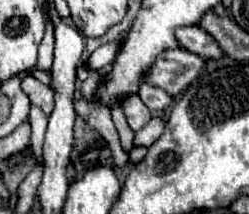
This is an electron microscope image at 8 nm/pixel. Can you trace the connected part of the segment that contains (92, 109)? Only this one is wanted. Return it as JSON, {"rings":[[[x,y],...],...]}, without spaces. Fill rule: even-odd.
{"rings":[[[75,100],[73,104],[75,104],[75,112],[81,114],[89,122],[89,126],[93,126],[109,142],[115,166],[123,166],[129,156],[125,154],[125,150],[119,144],[119,134],[115,130],[113,120],[111,120],[109,108],[107,106],[97,106],[95,102],[93,104],[91,102],[83,102],[83,100]]]}

